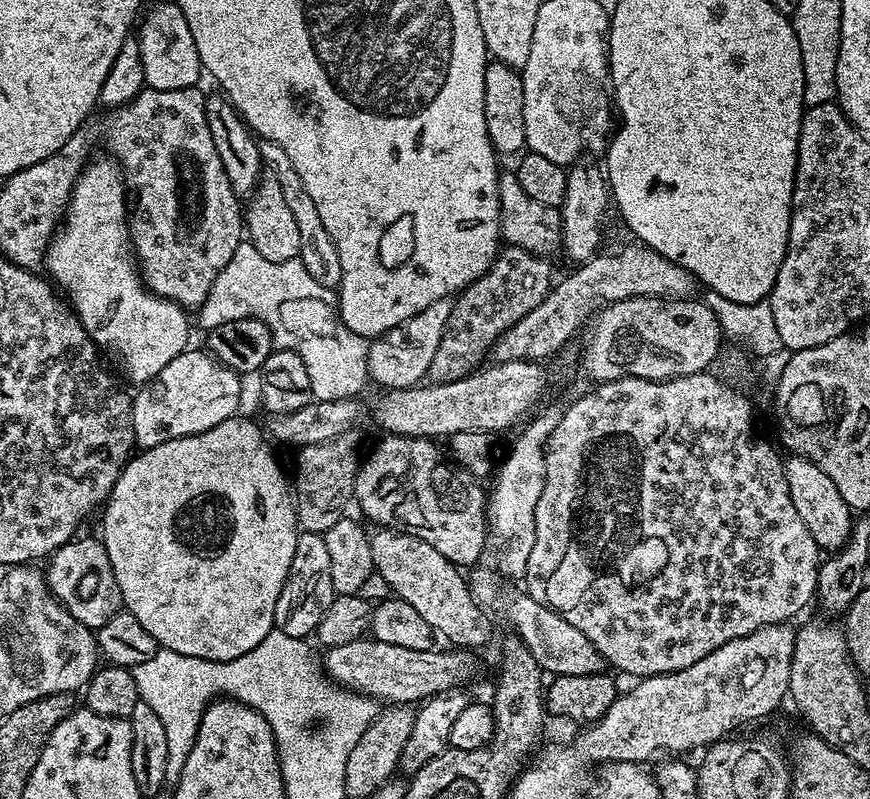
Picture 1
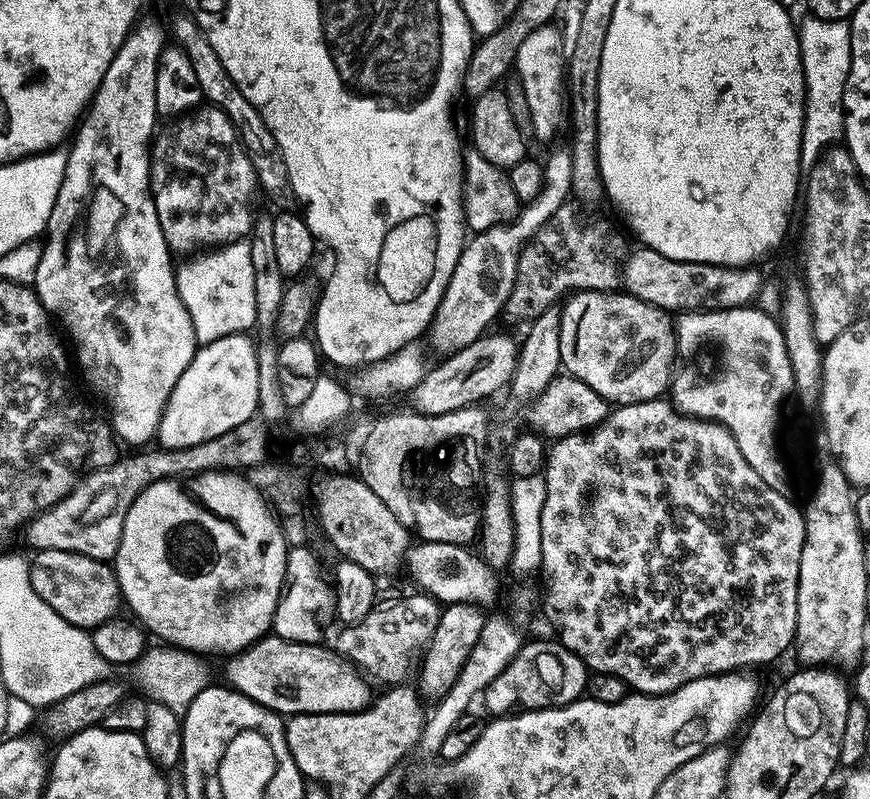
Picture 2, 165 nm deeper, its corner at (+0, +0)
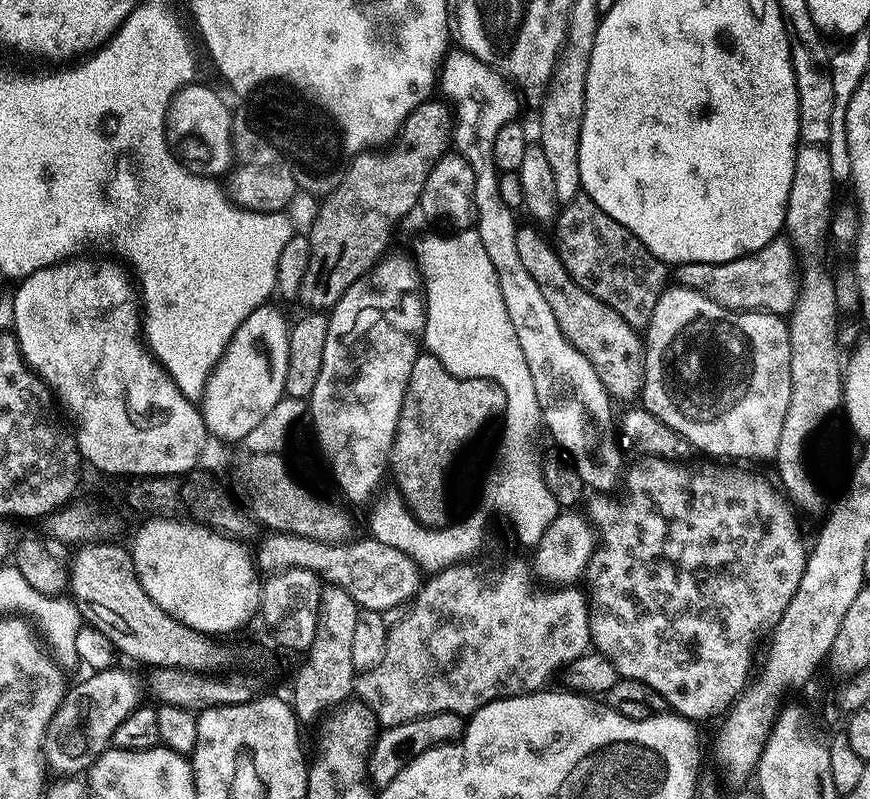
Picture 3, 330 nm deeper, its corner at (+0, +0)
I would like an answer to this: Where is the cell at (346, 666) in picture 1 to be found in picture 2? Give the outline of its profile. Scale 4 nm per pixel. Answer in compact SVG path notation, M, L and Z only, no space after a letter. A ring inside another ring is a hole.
M269 634L227 657L224 676L228 680L225 681L246 698L284 718L300 714L355 712L367 707L374 696L368 689L369 681L339 652L324 647L323 643L299 644Z

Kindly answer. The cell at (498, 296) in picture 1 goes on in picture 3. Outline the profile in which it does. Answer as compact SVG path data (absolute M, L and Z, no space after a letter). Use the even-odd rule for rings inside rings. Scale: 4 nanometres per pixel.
M583 194L575 196L570 203L559 209L554 226L556 226L556 240L554 239L556 253L560 255L560 261L572 275L574 283L582 286L582 290L594 294L594 298L606 302L606 306L618 310L618 314L626 318L626 322L630 322L632 328L647 329L654 314L654 306L658 306L658 298L664 293L670 280L670 272L664 261L659 260L634 234L630 234L630 230L626 230L622 222L614 222L614 218L610 218L610 214L606 214L606 210L598 206L598 202Z

